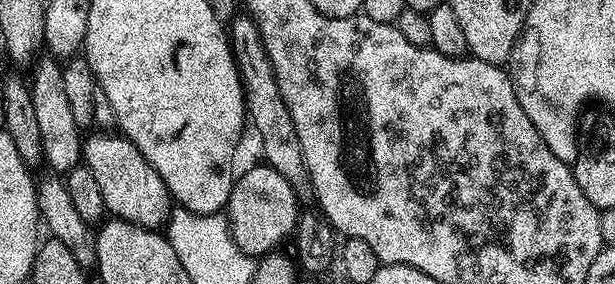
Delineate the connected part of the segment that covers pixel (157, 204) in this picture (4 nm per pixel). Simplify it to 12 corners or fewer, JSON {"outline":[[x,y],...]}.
{"outline":[[87,136],[82,161],[107,214],[161,230],[164,179],[125,136]]}

